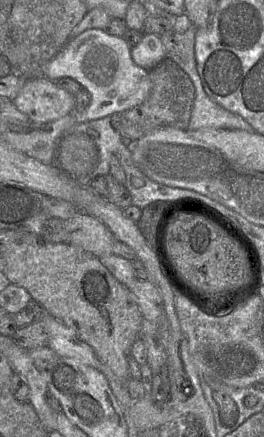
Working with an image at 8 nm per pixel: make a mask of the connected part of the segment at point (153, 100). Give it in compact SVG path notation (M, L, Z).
M167 55L149 72L151 90L147 99L134 108L110 116L112 127L124 140L135 141L164 126L188 129L195 99L195 88L190 77Z

